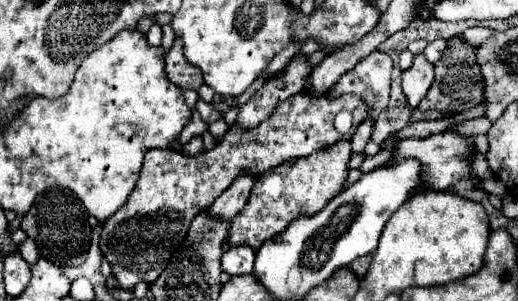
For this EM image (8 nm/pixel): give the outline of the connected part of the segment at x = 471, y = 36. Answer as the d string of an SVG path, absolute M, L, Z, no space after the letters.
M467 28L467 30L461 34L461 38L463 38L463 40L469 40L469 42L475 44L475 46L479 46L479 44L483 44L493 32L495 32L493 28Z

